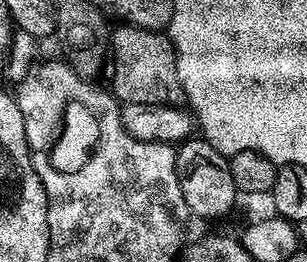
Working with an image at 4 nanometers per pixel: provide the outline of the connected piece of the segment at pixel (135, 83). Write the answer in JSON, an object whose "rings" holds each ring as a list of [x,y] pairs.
{"rings":[[[120,24],[110,34],[110,70],[112,66],[111,93],[123,104],[177,105],[184,98],[184,89],[178,80],[176,49],[167,33],[147,30],[141,26]]]}

